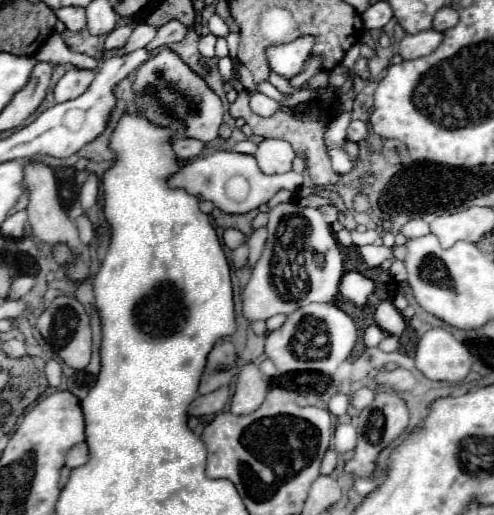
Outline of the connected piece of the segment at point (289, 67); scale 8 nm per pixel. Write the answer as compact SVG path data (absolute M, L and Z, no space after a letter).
M311 36L297 38L295 42L269 48L267 58L269 58L271 70L281 74L281 76L287 76L287 78L297 76L299 72L303 72L305 60L309 58L311 48L313 48L313 38Z

